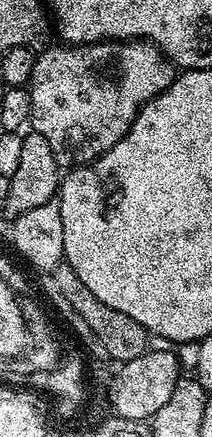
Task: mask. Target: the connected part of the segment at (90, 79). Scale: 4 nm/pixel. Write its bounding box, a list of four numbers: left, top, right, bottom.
[27,40,175,170]

